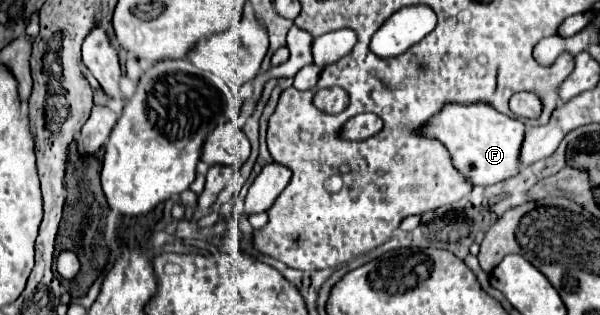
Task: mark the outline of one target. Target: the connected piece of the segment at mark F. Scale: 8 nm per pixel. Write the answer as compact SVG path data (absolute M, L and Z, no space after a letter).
M485 102L467 106L447 104L441 114L437 114L429 122L425 134L439 138L447 146L455 168L465 174L475 186L491 186L521 172L519 152L525 138L525 124L497 112Z

